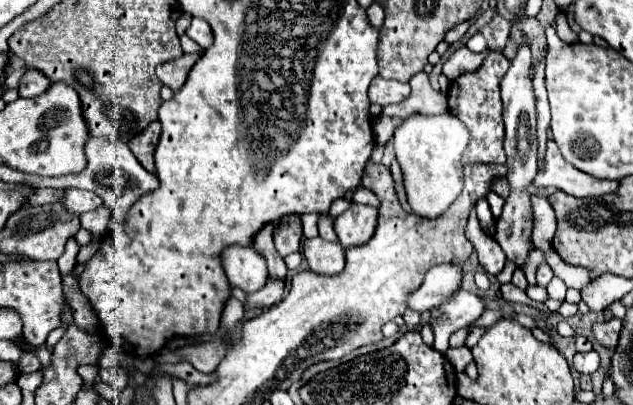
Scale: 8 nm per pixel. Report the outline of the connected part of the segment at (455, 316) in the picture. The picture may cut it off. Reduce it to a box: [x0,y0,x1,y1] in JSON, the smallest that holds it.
[431,291,485,353]

